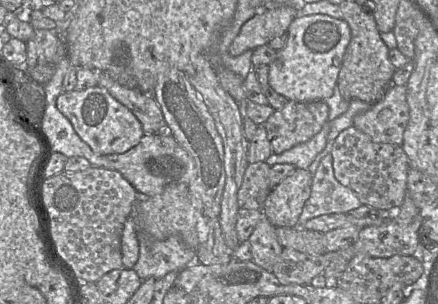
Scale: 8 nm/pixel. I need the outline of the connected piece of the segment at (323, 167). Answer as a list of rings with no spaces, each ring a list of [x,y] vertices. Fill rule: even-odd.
[[[331,153],[320,162],[312,180],[311,195],[304,204],[297,227],[321,215],[349,213],[362,205],[356,194],[339,183],[333,171]]]

